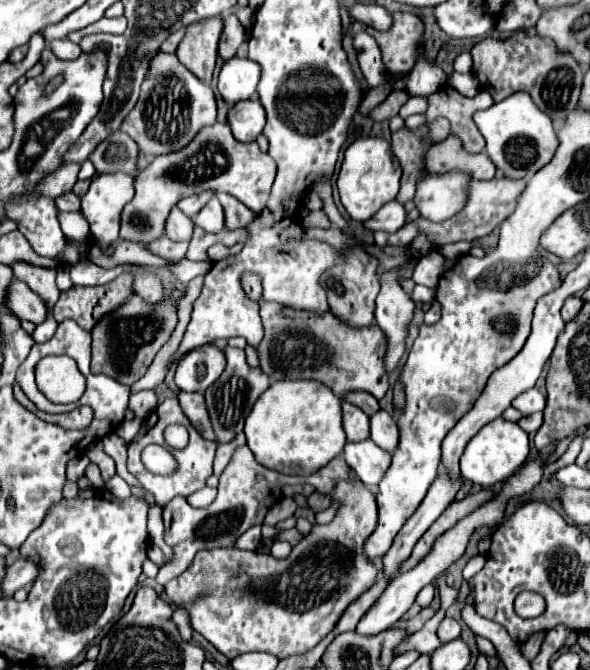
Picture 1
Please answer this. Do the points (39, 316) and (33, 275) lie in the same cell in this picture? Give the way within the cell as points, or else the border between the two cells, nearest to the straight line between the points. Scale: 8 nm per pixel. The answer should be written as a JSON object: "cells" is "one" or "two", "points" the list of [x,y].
{"cells":"two","points":[[14,277],[27,283],[28,287],[36,295],[41,296],[47,306]]}

